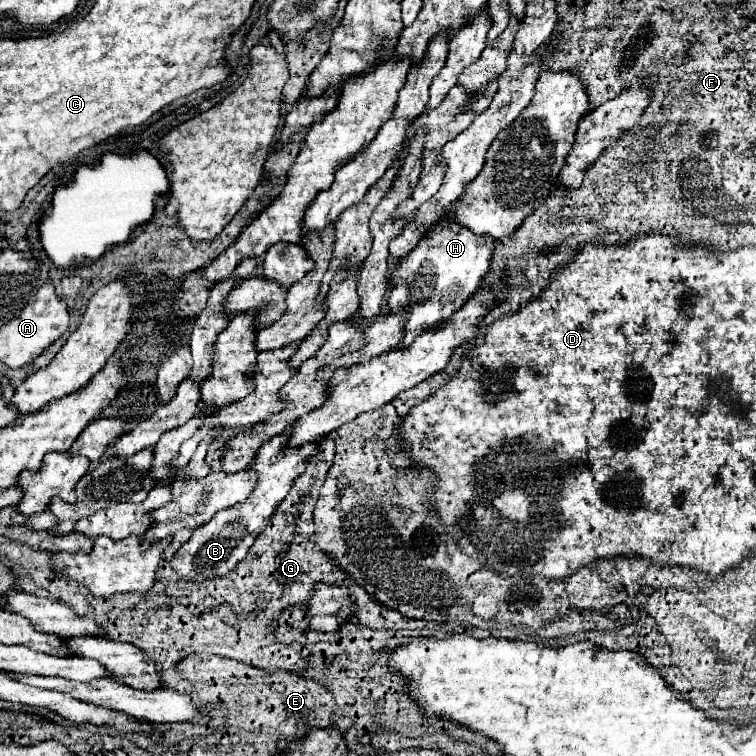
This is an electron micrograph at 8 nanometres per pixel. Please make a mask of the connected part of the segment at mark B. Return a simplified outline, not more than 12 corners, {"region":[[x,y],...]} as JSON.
{"region":[[292,427],[258,451],[250,497],[176,551],[180,577],[232,571],[288,495],[318,441]]}

